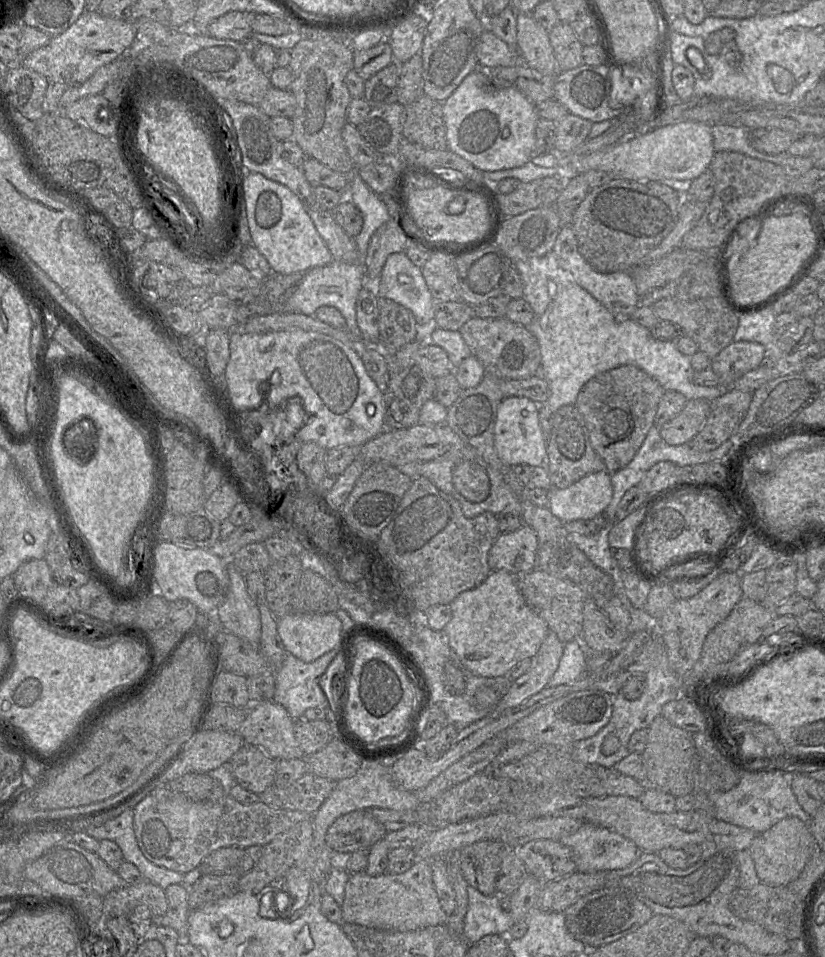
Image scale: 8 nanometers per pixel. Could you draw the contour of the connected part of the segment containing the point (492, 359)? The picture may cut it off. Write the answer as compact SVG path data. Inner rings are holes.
M472 317L461 328L466 345L485 368L485 375L499 379L518 380L539 374L541 353L537 339L527 327L513 323L505 317L484 319Z

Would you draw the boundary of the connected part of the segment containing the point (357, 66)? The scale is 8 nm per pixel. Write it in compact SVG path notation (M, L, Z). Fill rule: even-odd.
M380 42L366 50L354 52L353 70L364 80L369 79L394 61L389 42Z

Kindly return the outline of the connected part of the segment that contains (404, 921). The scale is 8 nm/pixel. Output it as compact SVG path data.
M416 860L410 869L401 874L350 874L340 909L343 923L396 932L415 931L446 924L448 918L433 885L429 860Z

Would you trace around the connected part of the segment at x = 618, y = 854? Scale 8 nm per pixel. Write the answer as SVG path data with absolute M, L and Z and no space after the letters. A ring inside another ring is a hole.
M584 823L576 832L559 841L572 850L578 872L609 872L623 869L632 864L641 853L633 841L592 823Z

